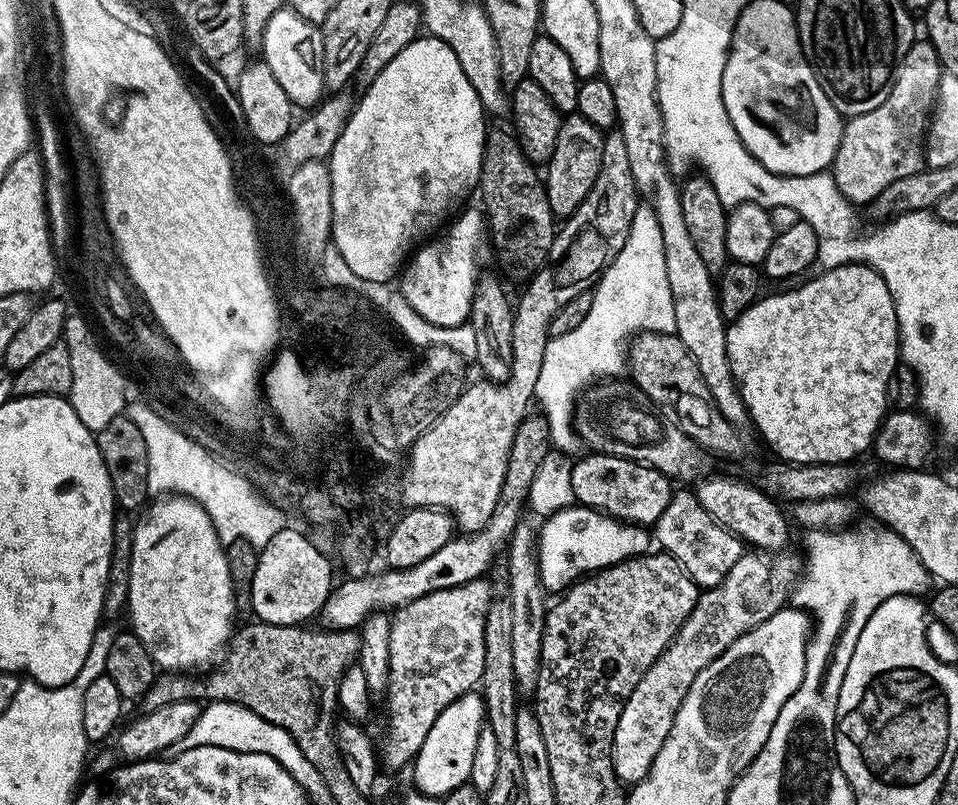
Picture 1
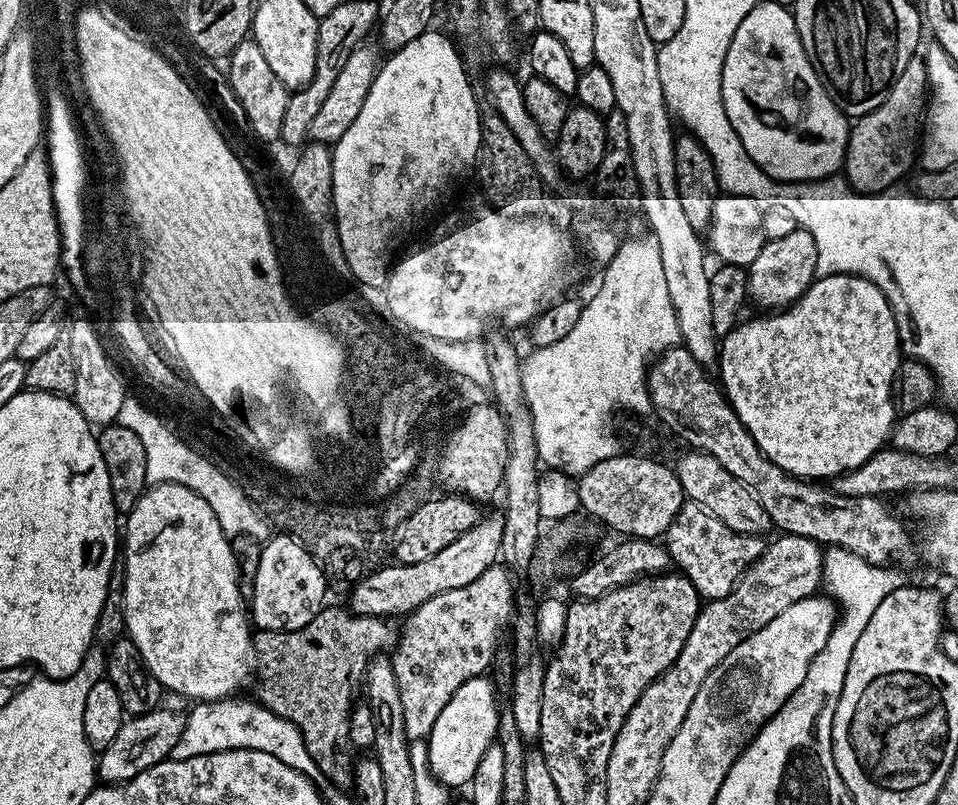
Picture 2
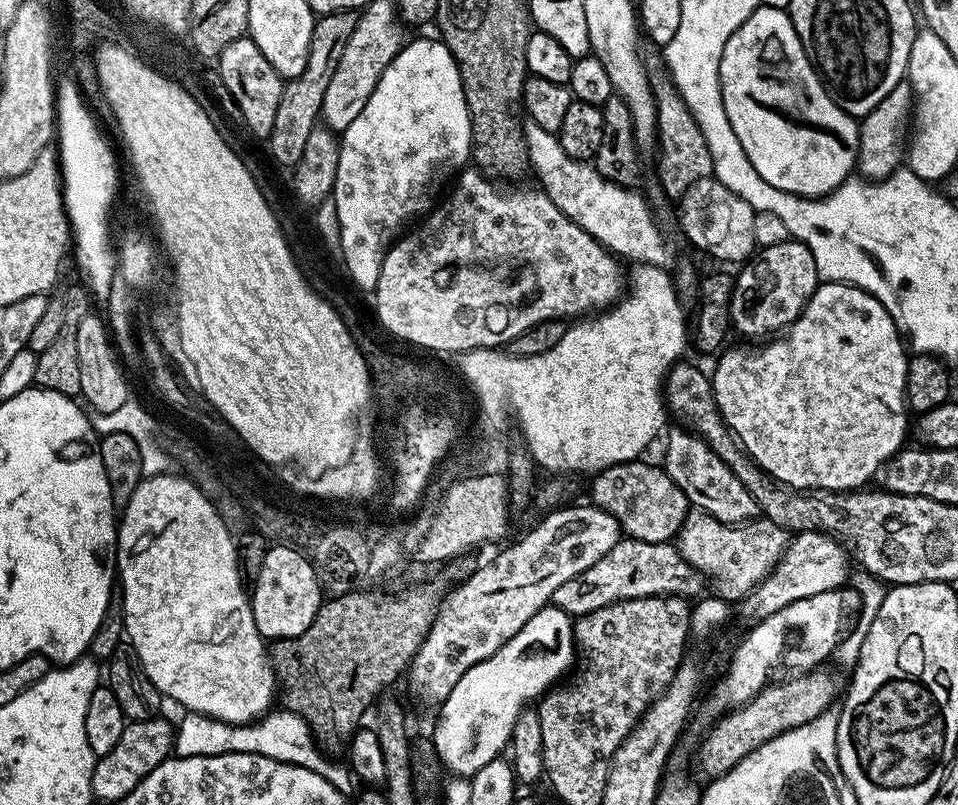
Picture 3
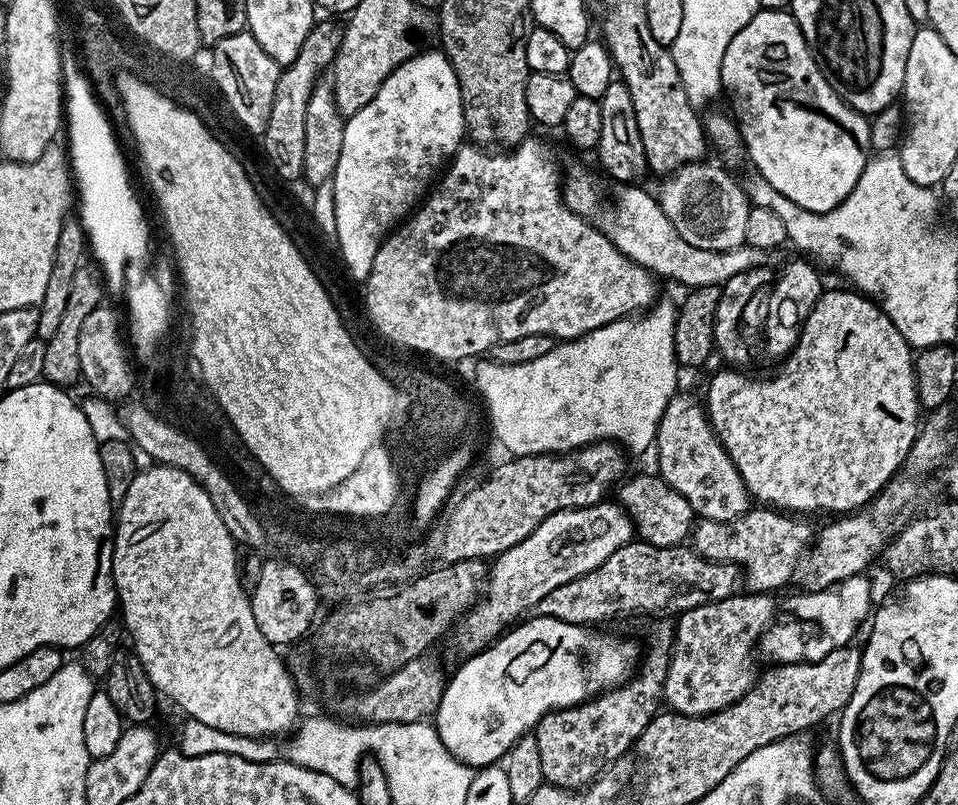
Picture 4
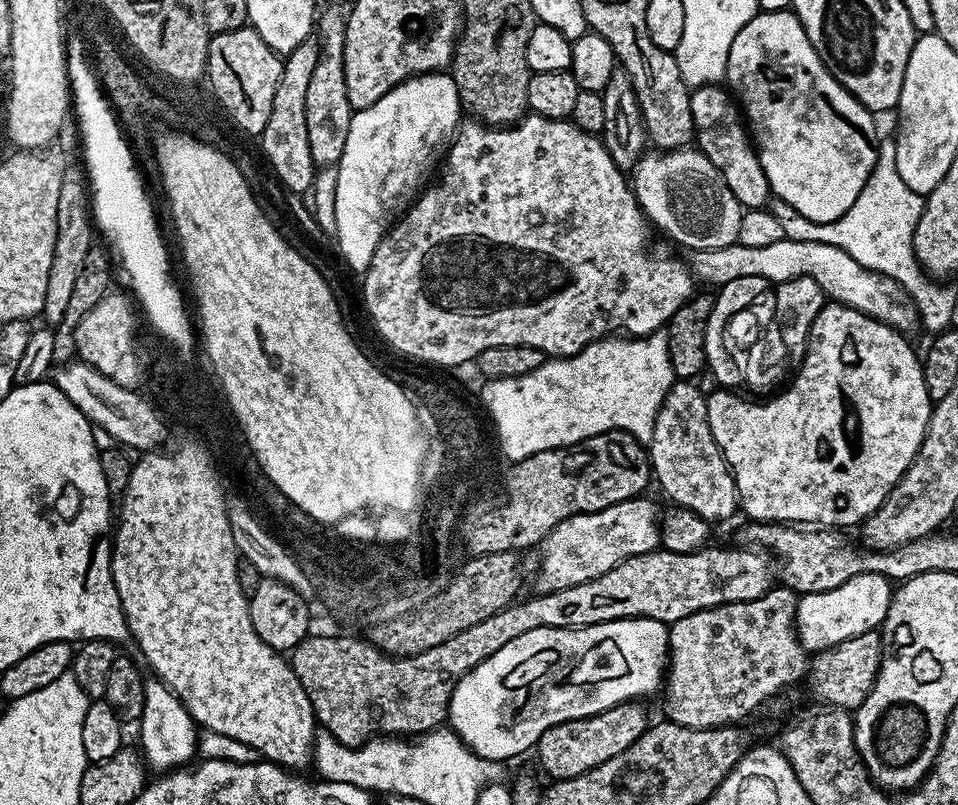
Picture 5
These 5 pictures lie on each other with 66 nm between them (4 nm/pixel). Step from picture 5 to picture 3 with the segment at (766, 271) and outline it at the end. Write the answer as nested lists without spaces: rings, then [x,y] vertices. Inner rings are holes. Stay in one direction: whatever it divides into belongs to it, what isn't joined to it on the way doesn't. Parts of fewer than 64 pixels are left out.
[[[525,119],[524,141],[528,151],[531,171],[536,171],[539,187],[548,195],[550,202],[566,214],[576,225],[582,227],[609,252],[634,264],[669,267],[670,256],[666,242],[652,218],[652,208],[639,196],[639,191],[629,190],[602,178],[595,163],[575,160],[562,150],[559,135],[542,130],[538,122]]]

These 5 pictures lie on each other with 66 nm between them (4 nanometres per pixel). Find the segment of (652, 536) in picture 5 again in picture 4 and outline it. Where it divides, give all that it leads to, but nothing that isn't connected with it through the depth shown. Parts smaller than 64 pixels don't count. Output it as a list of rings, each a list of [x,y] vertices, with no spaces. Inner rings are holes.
[[[608,503],[550,514],[550,518],[546,518],[546,522],[542,522],[534,534],[518,542],[518,546],[510,546],[510,550],[501,552],[491,561],[482,595],[460,617],[454,628],[456,644],[464,654],[482,651],[505,629],[531,613],[536,604],[550,594],[550,590],[558,590],[558,586],[582,574],[590,574],[590,570],[598,570],[598,566],[602,566],[602,562],[606,562],[614,550],[622,550],[622,546],[633,543],[634,525],[631,518],[619,503]]]

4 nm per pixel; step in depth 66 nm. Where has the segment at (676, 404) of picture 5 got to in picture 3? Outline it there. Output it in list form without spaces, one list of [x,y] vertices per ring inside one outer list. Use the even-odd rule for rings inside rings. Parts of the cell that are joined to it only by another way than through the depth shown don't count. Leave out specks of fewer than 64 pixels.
[[[683,426],[675,427],[667,429],[668,441],[664,444],[662,467],[666,474],[670,474],[670,478],[674,478],[682,494],[686,494],[689,505],[702,509],[723,524],[738,525],[757,519],[761,515],[758,502],[754,502],[750,490],[738,482],[734,470],[730,470],[730,466],[726,466],[726,462],[714,454],[712,447],[701,436]]]

